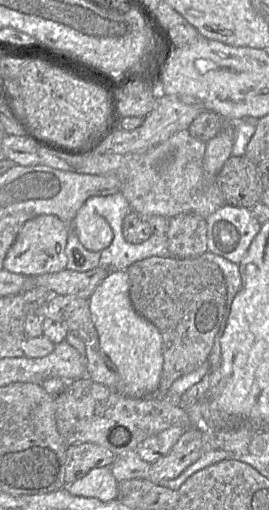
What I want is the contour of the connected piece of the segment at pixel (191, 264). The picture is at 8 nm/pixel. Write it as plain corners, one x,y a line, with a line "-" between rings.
152,256
130,265
129,296
134,309
154,324
162,336
163,368
157,394
166,393
173,382
208,362
215,335
224,318
227,286
220,267
203,258
180,259

